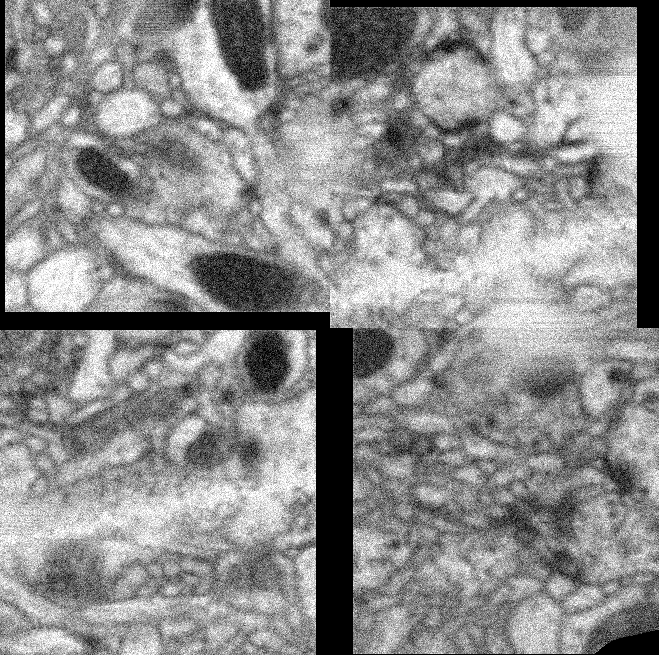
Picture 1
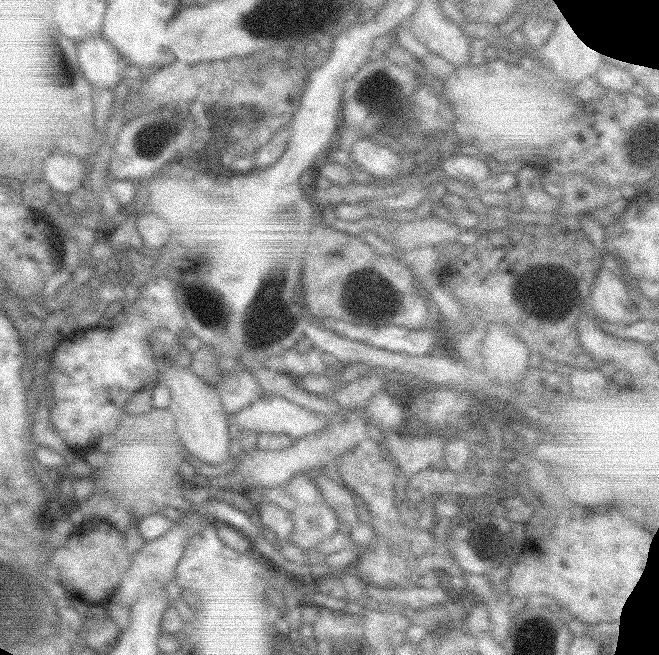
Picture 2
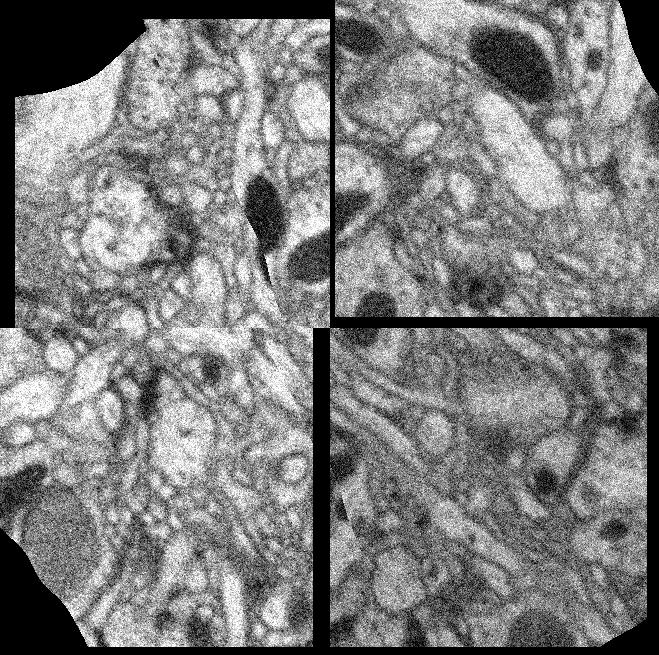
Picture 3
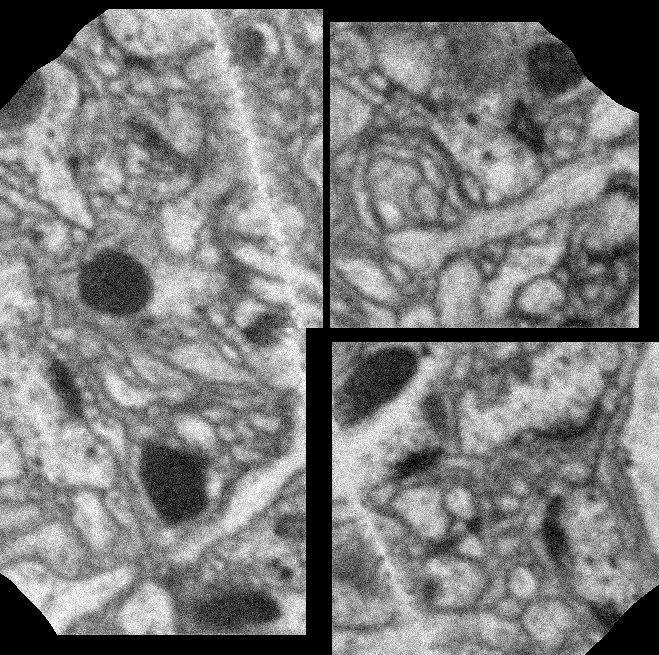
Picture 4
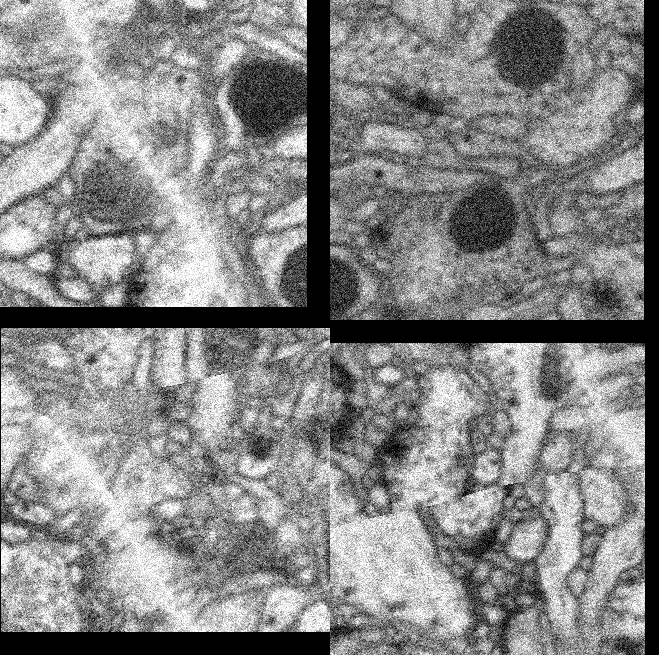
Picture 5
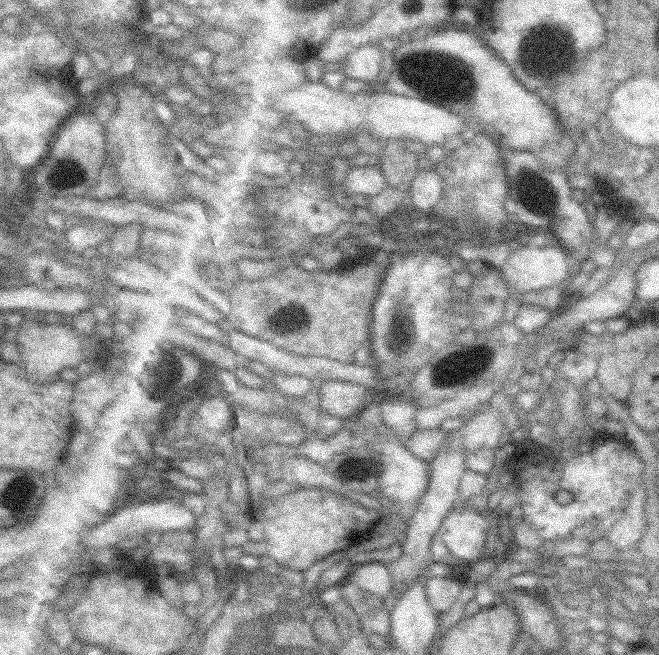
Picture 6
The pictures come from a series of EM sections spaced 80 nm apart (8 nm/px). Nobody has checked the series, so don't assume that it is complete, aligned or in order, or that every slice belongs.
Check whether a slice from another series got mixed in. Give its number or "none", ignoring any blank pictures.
none

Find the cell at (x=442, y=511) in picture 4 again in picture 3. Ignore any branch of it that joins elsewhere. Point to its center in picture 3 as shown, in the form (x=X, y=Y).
(x=315, y=115)

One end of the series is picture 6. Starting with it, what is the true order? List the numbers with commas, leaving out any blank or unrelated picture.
6, 3, 1, 2, 4, 5

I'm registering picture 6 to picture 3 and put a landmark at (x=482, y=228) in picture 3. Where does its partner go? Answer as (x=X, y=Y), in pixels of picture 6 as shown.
(x=316, y=187)

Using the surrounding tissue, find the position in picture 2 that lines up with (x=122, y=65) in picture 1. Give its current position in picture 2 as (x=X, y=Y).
(x=168, y=243)

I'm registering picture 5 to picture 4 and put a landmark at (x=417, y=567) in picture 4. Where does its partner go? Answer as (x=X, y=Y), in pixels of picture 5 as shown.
(x=62, y=210)

